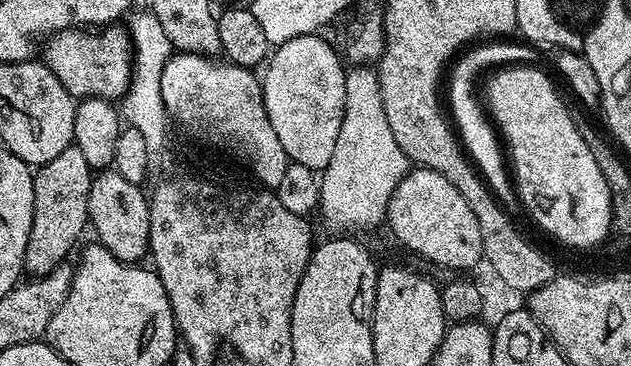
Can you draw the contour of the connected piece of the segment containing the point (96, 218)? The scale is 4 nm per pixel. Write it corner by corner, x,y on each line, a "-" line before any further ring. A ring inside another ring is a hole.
102,169
90,180
90,192
88,193
88,220
89,226
94,227
97,242
112,253
122,263
141,264
150,254
150,201
147,192
142,192
143,188
137,183
128,181
120,173
113,169

